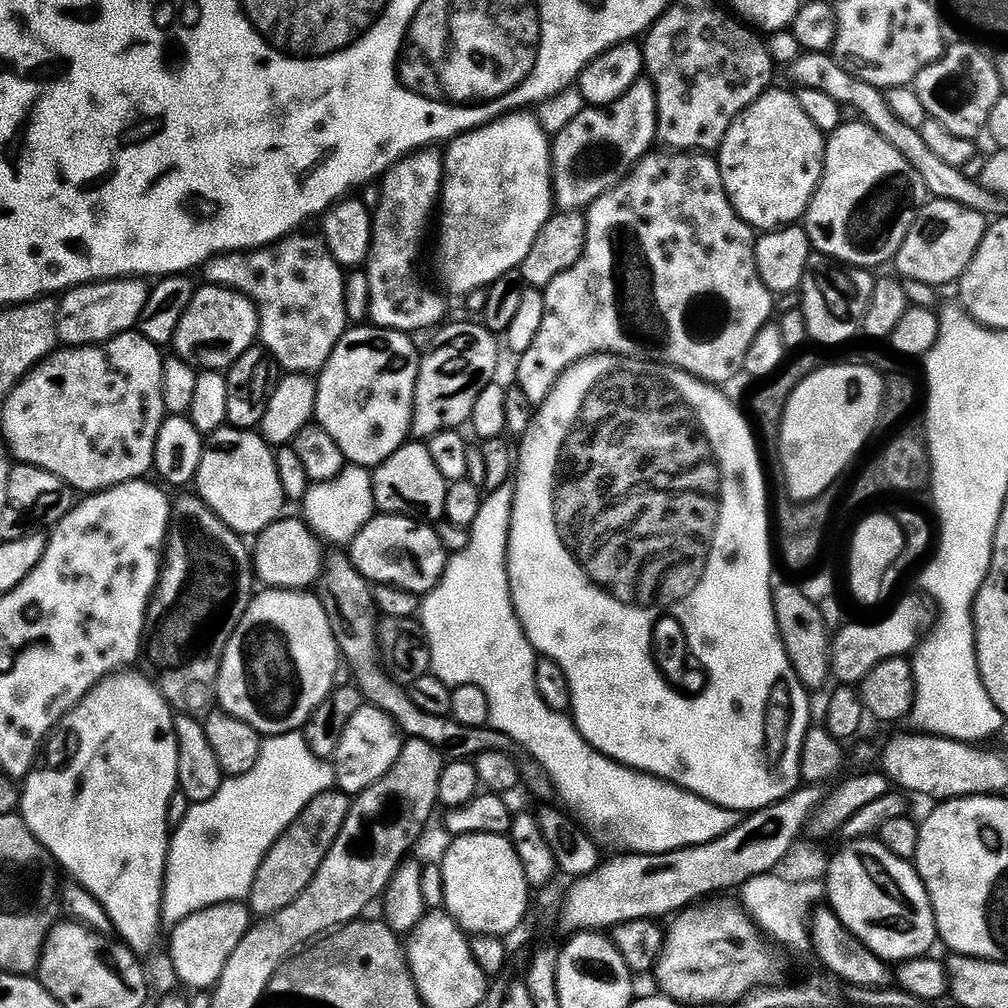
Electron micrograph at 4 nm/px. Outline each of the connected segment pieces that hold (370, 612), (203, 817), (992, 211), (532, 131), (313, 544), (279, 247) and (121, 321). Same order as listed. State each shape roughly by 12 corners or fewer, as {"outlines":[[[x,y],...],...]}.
{"outlines":[[[347,555],[327,561],[336,640],[365,701],[405,737],[475,761],[513,751],[497,728],[426,714],[376,676],[376,594]],[[300,732],[192,804],[170,836],[169,925],[252,891],[262,858],[323,792]],[[807,51],[790,65],[800,88],[830,94],[878,130],[929,197],[985,218],[1001,197],[942,162],[887,95],[835,55]],[[521,110],[457,136],[436,268],[460,296],[517,271],[554,215]],[[303,519],[275,520],[254,544],[269,589],[308,590],[326,555]],[[319,236],[216,257],[207,283],[260,313],[259,343],[316,374],[350,327]],[[140,278],[70,288],[56,335],[70,348],[103,346],[139,325]]]}

